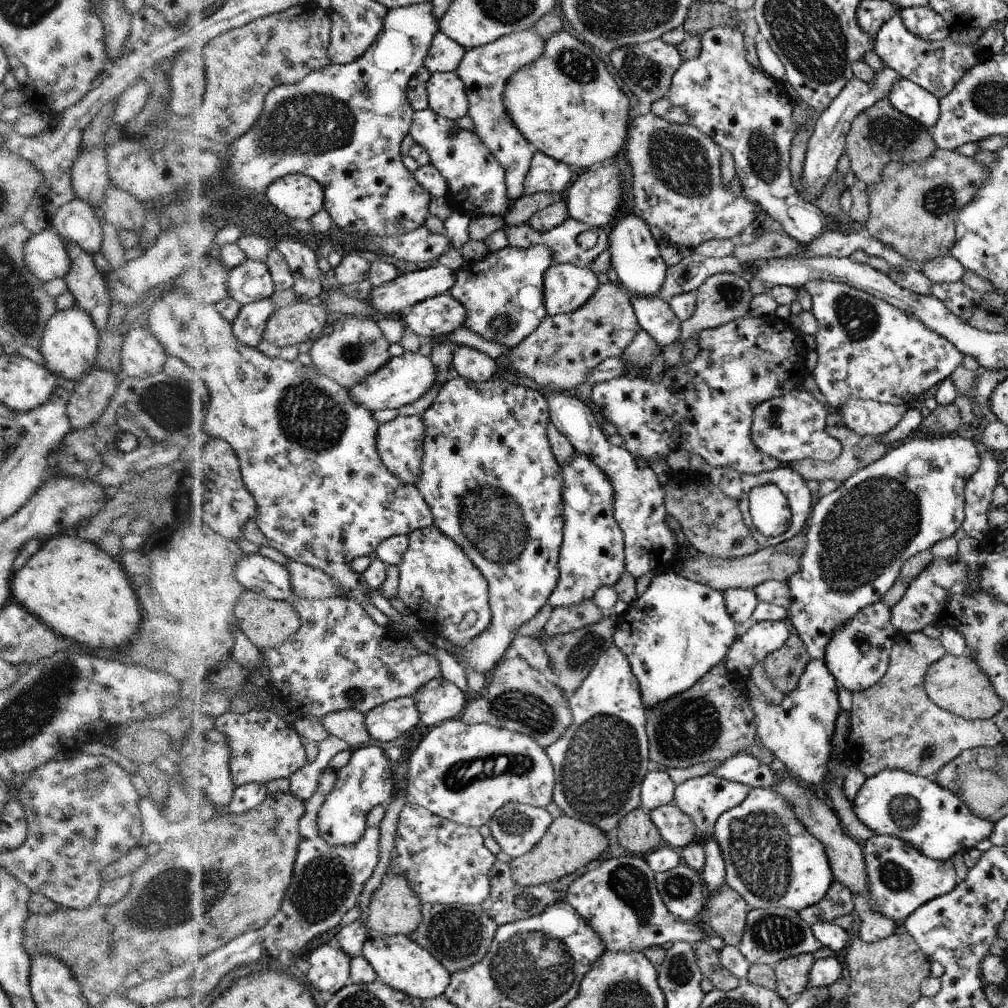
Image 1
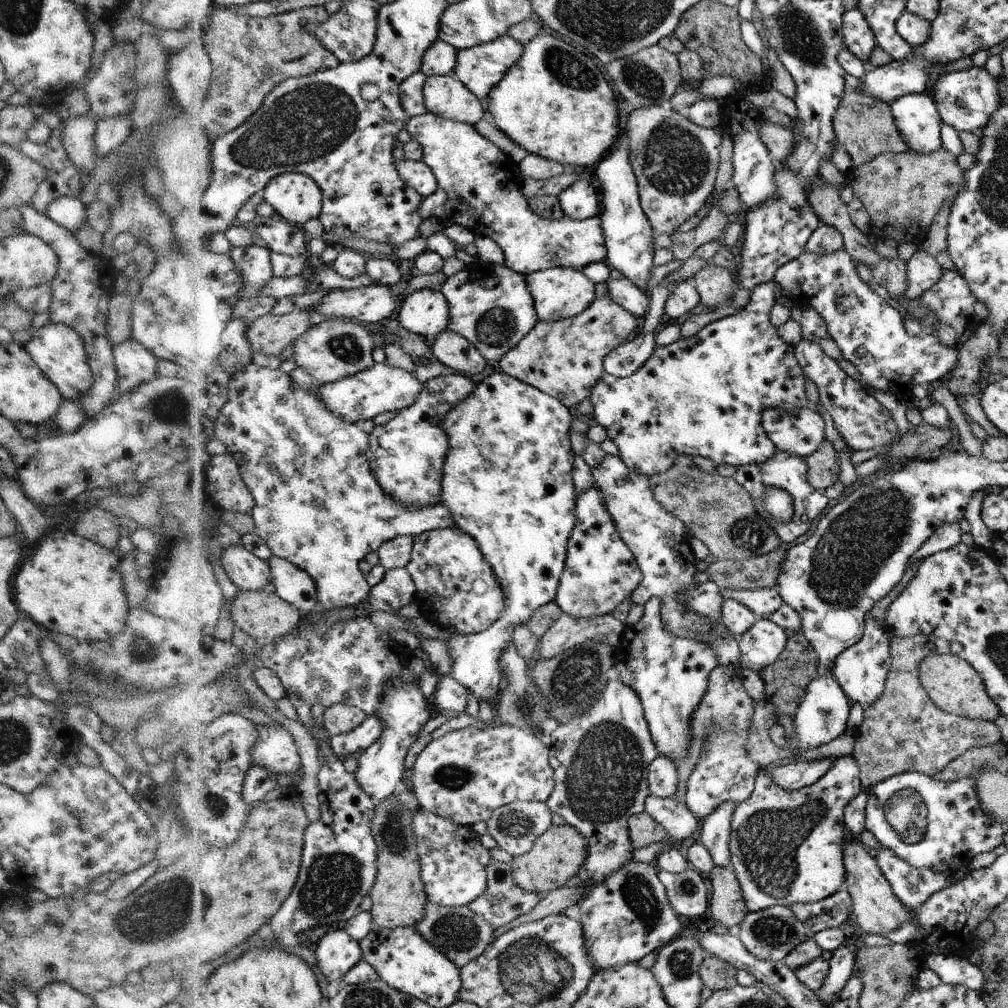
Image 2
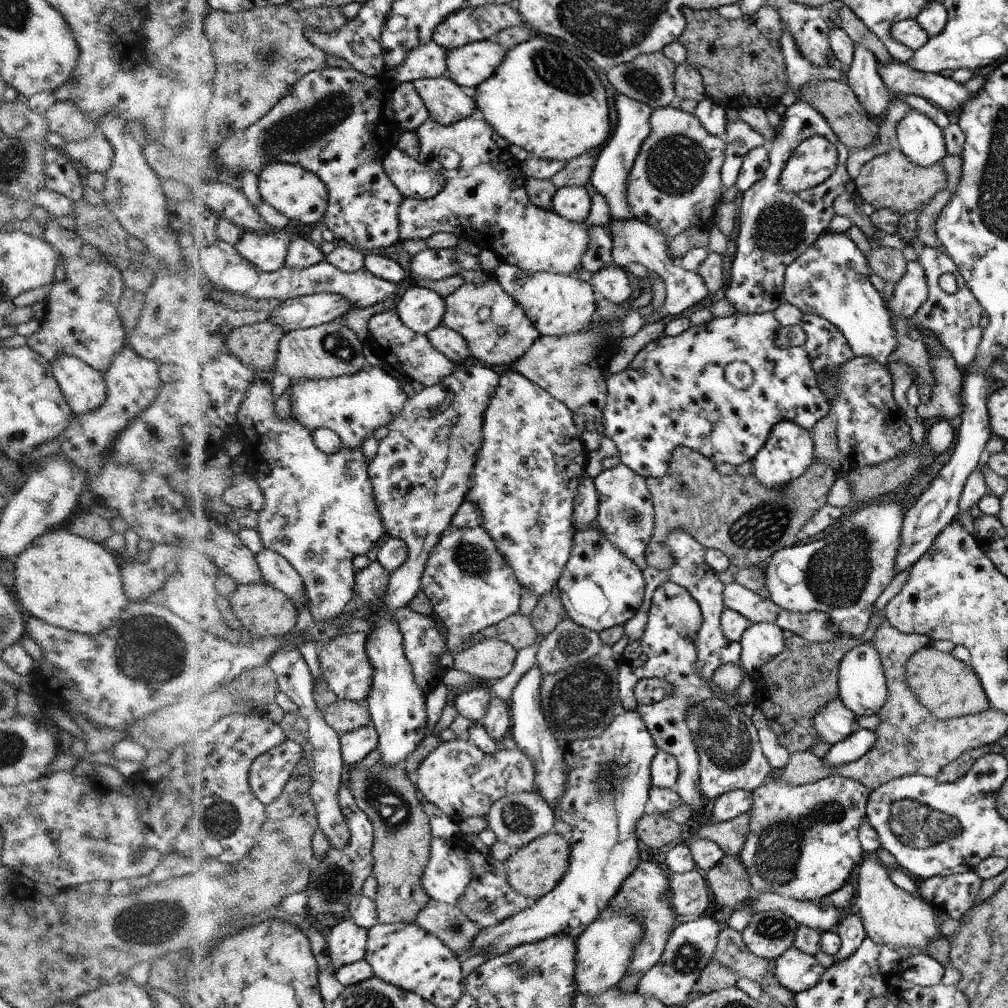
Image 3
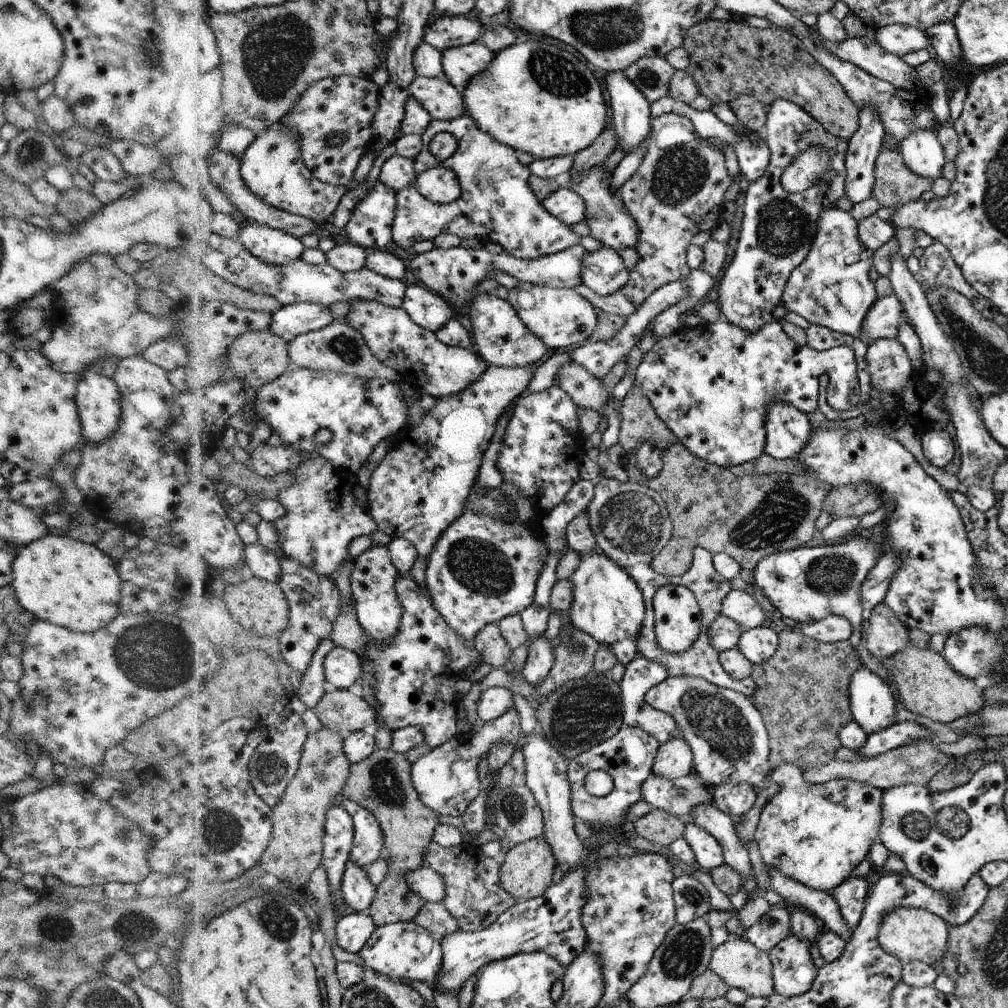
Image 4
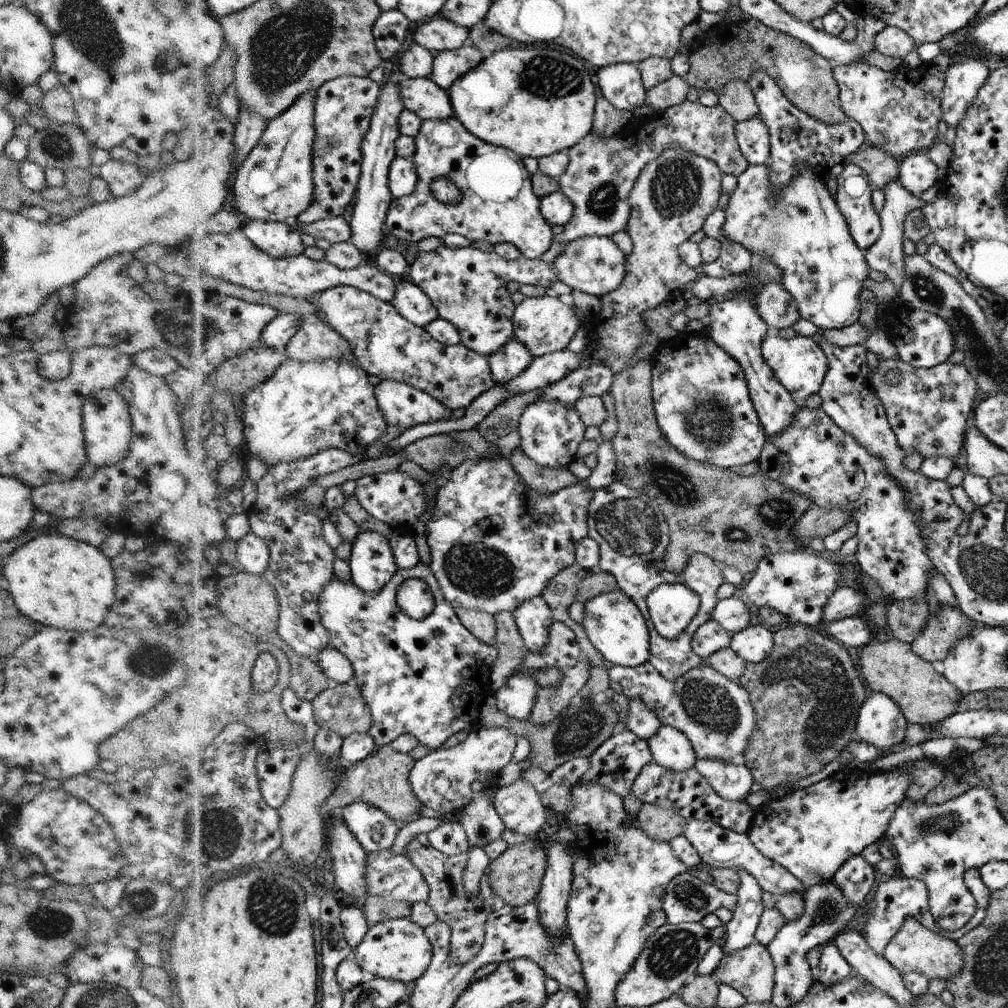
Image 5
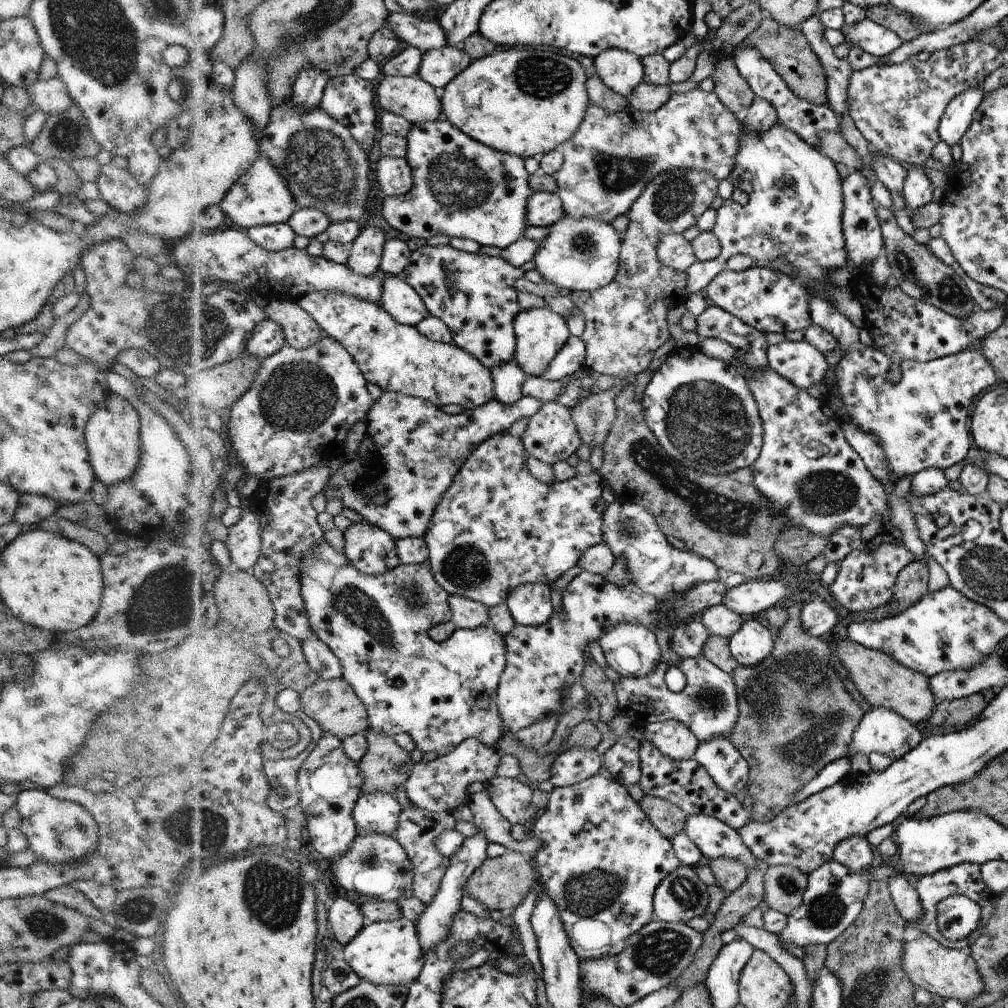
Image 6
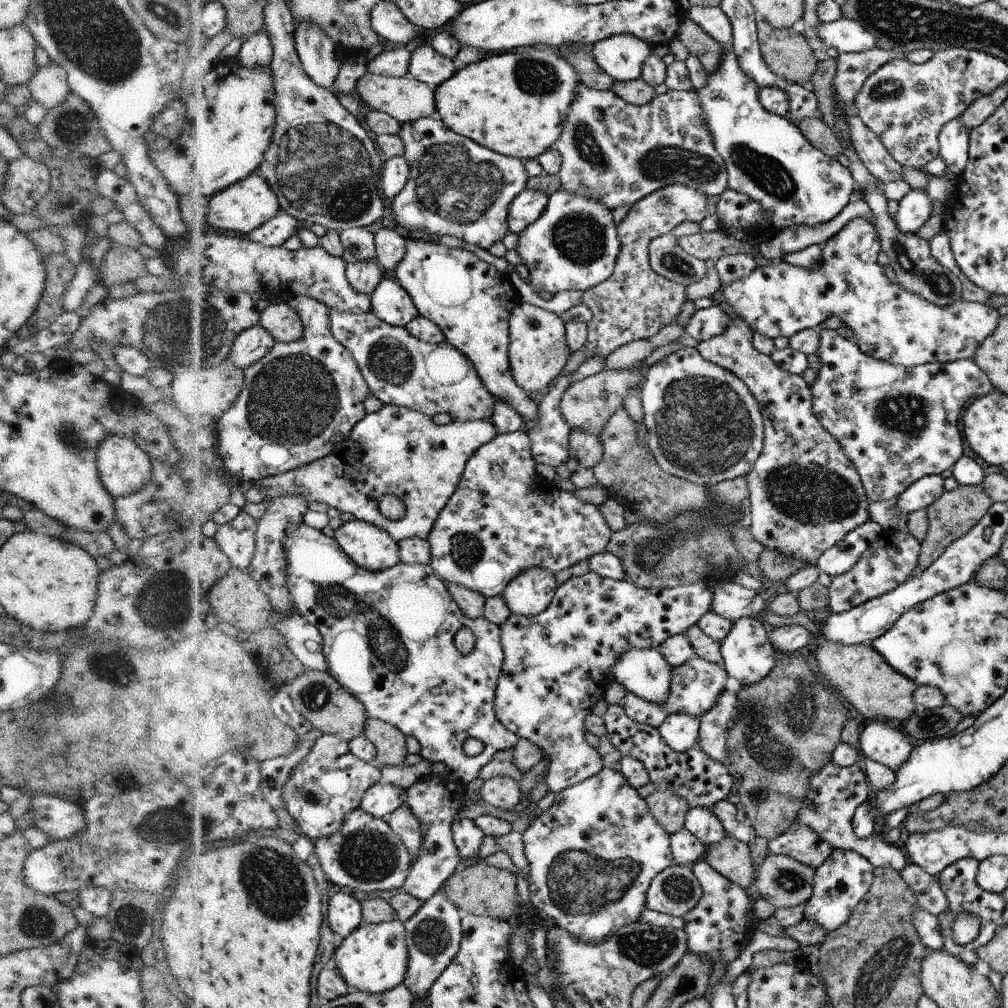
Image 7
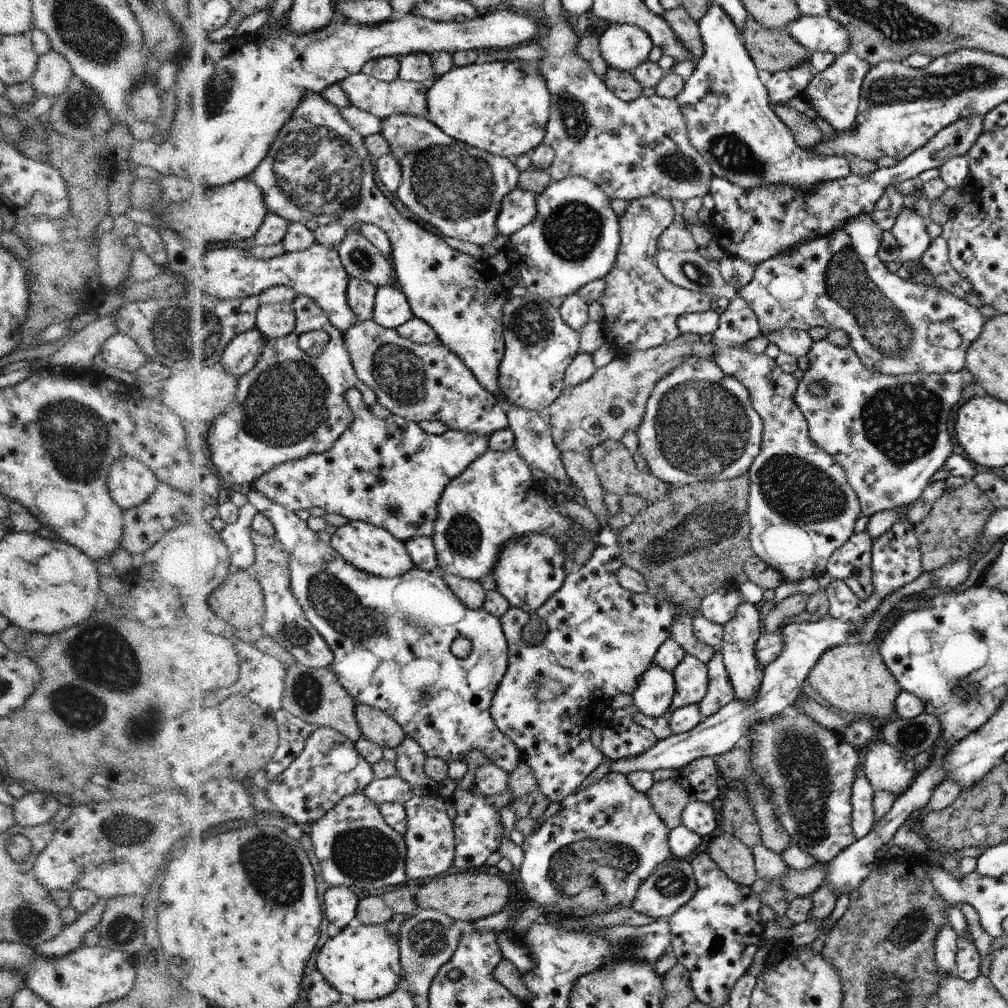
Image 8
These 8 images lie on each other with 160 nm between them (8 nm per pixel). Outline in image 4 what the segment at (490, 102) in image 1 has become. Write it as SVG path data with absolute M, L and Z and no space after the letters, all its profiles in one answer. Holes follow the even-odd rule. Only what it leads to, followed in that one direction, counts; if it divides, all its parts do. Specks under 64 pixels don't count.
M480 41L443 50L442 54L443 77L460 91L464 91L476 74L487 70L496 57L496 53Z

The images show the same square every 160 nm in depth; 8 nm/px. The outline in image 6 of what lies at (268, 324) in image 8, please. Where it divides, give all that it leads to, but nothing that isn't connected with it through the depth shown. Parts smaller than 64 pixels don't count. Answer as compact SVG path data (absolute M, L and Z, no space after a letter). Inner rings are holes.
M274 301L266 303L268 316L287 331L290 346L300 350L314 348L326 336L323 327L316 321L314 315L304 310L299 302Z

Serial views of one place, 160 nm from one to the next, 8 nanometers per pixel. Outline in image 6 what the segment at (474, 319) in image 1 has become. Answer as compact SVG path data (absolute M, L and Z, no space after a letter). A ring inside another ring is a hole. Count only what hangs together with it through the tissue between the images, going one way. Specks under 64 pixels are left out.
M512 358L510 362L491 371L495 380L495 398L504 406L513 406L522 397L522 384L526 381L526 374L522 366Z

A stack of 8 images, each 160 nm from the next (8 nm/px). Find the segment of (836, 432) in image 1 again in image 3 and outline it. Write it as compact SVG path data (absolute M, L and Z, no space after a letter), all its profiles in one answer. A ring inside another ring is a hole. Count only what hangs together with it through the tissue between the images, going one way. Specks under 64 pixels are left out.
M679 446L671 456L670 468L663 477L648 477L655 505L655 534L666 538L674 529L680 529L692 535L708 549L720 549L732 560L732 568L744 568L764 565L780 549L796 544L799 534L809 518L827 504L827 496L836 482L836 474L830 465L812 463L790 485L770 488L760 482L756 475L742 476L738 473L722 475L716 471L711 459L707 459L697 450Z

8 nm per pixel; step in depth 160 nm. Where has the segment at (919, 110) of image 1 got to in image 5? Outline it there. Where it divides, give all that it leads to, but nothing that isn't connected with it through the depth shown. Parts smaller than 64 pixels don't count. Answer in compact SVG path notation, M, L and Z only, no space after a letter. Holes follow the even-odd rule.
M918 150L899 160L899 182L908 192L919 197L932 186L940 186L940 166L926 150Z

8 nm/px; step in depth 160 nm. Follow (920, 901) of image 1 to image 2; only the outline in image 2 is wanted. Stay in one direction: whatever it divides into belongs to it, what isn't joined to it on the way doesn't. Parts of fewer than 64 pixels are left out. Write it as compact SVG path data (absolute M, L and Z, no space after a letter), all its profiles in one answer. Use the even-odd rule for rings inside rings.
M880 847L874 850L879 868L891 884L896 898L912 914L929 901L936 893L953 884L949 873L916 868L899 858L890 848Z

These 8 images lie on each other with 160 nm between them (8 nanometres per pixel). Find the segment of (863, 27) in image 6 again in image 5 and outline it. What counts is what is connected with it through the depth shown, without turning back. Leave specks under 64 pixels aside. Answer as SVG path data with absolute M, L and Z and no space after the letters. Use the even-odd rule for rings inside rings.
M886 26L874 40L875 51L902 60L916 48L915 44L918 44L918 41L910 33L892 26Z

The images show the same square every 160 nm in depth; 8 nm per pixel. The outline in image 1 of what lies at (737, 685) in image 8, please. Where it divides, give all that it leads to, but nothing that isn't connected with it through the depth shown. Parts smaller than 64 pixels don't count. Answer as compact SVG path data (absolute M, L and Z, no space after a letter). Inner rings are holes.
M760 621L749 624L739 631L735 644L731 646L722 665L749 677L750 670L770 653L782 648L788 640L788 626L784 621Z

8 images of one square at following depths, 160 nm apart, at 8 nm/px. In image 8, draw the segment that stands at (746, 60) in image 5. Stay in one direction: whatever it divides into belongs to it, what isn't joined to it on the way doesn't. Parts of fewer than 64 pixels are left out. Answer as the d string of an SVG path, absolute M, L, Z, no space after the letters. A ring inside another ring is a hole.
M748 16L741 34L757 69L778 73L809 60L810 52L786 28L769 29Z

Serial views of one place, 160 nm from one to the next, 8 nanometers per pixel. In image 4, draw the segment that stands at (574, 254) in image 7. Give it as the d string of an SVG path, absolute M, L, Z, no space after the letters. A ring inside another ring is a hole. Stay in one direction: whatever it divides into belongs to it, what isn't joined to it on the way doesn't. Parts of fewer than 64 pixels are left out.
M603 246L583 258L582 284L599 295L619 292L628 282L628 270L612 247Z

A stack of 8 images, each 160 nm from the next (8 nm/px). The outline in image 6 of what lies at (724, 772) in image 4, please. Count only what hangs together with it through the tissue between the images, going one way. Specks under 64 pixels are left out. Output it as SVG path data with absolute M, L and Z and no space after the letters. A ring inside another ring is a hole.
M702 655L690 659L674 659L662 662L648 677L632 678L621 676L613 683L619 709L638 724L664 722L676 719L688 726L699 743L710 742L714 738L731 738L735 726L739 722L739 690L733 676L720 670ZM671 665L678 666L686 676L686 686L678 694L670 692L665 684L664 676Z

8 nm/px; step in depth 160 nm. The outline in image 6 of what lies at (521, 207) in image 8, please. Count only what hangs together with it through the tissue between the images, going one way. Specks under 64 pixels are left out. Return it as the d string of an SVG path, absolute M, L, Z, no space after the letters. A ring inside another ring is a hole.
M534 192L527 206L528 222L533 227L555 225L563 217L563 200L557 193Z

